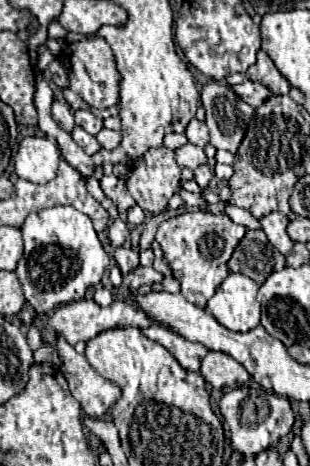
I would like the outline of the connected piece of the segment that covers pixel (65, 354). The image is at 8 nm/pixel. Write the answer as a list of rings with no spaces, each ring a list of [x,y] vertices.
[[[58,337],[58,353],[64,363],[62,373],[84,413],[92,419],[106,413],[120,397],[118,385],[94,371],[86,357],[76,353],[74,347],[70,347],[62,337]]]

